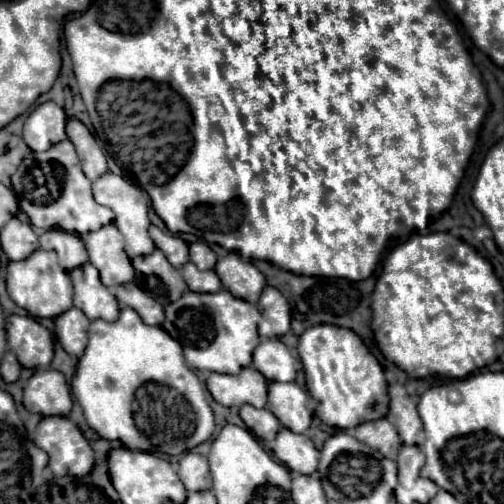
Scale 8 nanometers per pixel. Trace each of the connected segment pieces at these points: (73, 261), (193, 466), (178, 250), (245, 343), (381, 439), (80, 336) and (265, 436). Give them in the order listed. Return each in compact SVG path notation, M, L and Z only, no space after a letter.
M51 229L43 233L39 237L39 247L55 251L59 255L59 265L63 265L63 269L67 271L73 271L89 261L83 241L75 233L67 233L61 229Z
M185 453L179 461L179 477L187 491L211 489L211 473L207 457L197 453Z
M151 225L149 235L155 241L157 249L161 249L165 253L167 261L171 261L171 265L175 265L175 269L181 269L189 261L189 247L181 237L173 237L155 225Z
M225 289L219 293L185 291L179 301L165 307L163 329L181 343L189 367L217 373L239 373L239 369L251 365L251 353L255 345L259 345L259 317L261 313L255 305L235 299Z
M383 417L379 421L367 421L351 429L351 435L369 445L371 449L379 451L387 459L395 459L401 449L401 439L395 431L395 427Z
M71 307L67 313L59 315L55 319L55 335L57 341L63 345L63 349L69 355L83 355L83 349L87 345L87 329L89 329L89 319L81 309Z
M243 405L239 411L247 429L263 441L273 441L281 429L279 419L269 409L255 409L253 405Z

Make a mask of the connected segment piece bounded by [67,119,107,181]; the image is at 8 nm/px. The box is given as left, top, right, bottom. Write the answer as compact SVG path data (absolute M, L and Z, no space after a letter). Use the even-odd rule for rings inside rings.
M79 119L67 121L67 137L77 149L77 155L87 179L95 181L97 177L101 177L107 171L107 155L101 141L92 135Z

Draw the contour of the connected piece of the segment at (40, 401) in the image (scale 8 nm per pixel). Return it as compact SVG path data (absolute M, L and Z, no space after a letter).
M55 369L33 373L25 385L23 405L27 411L39 415L69 415L73 401L63 373Z

